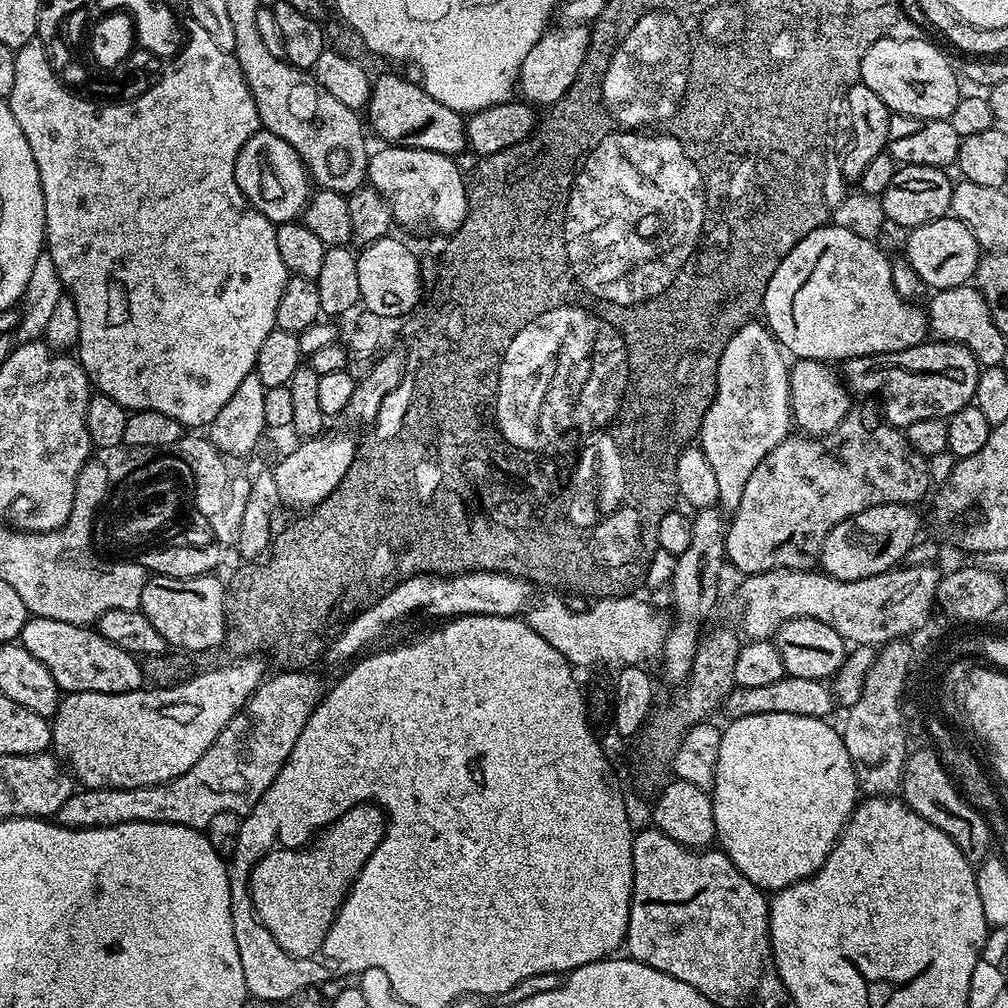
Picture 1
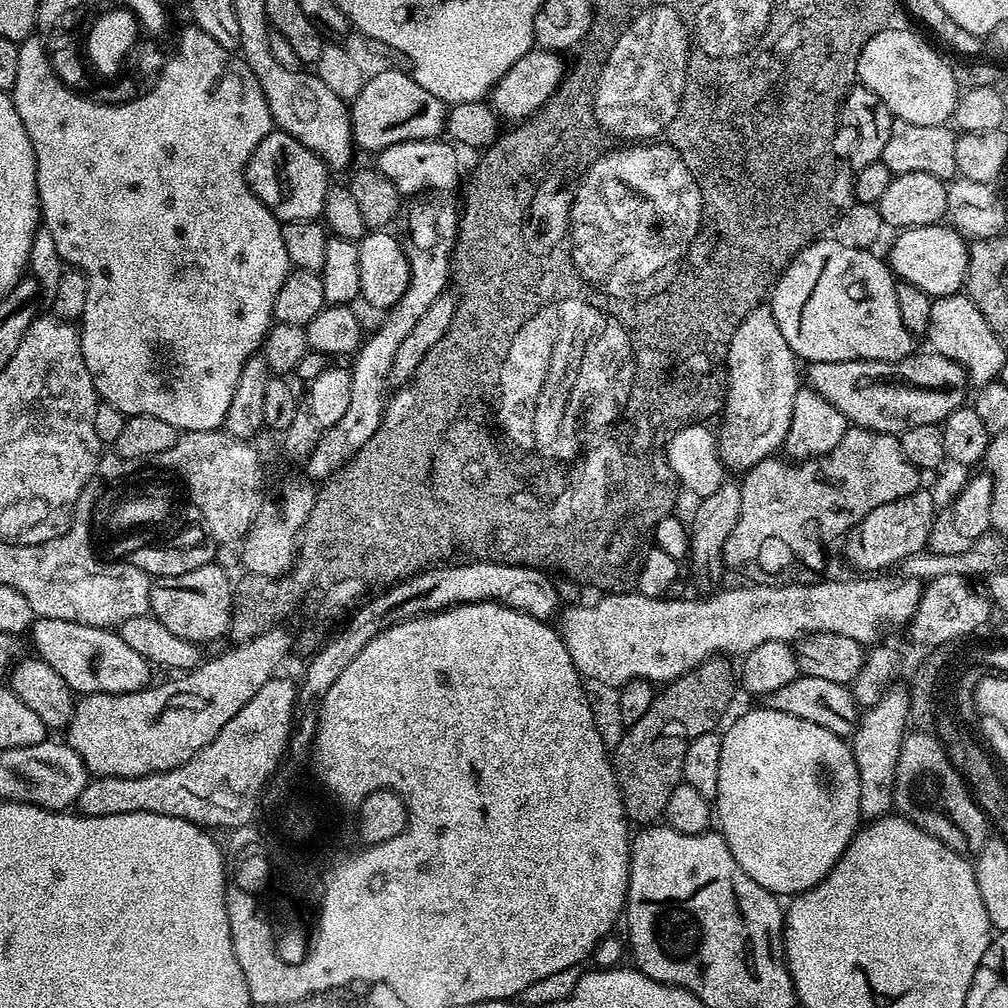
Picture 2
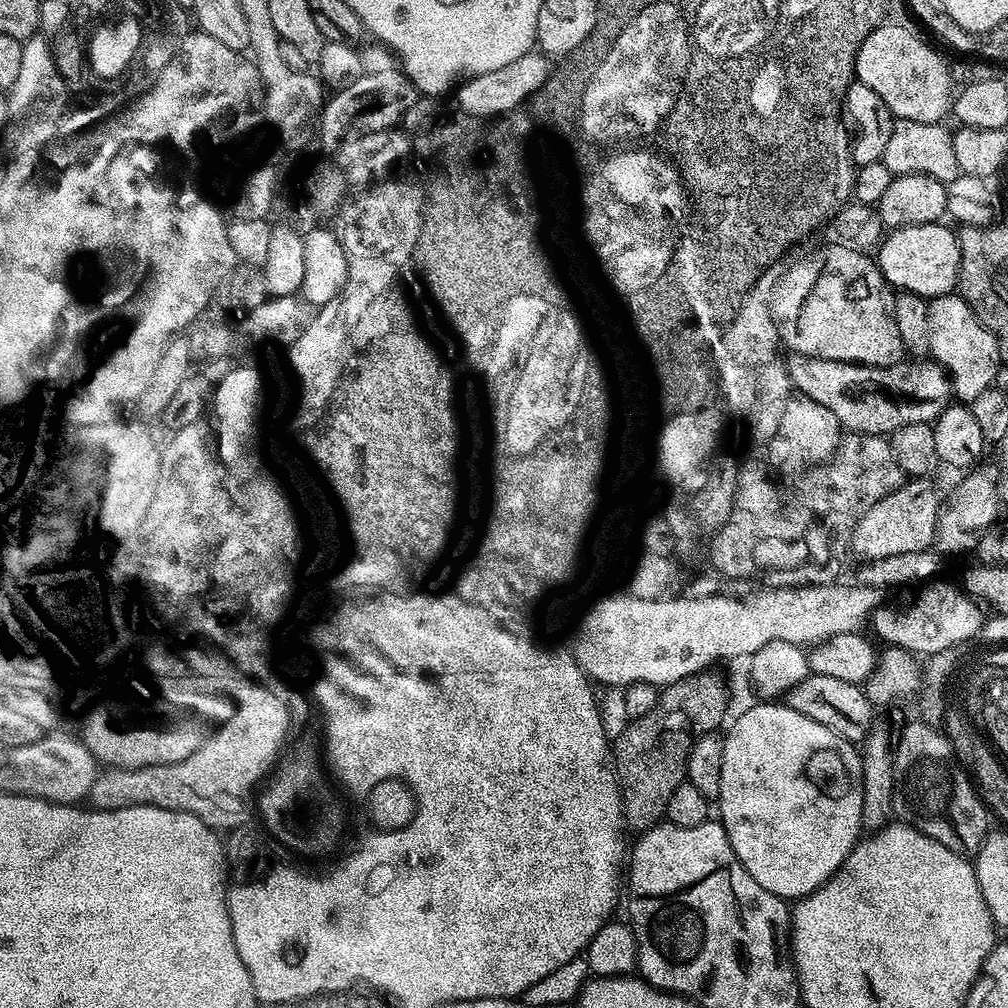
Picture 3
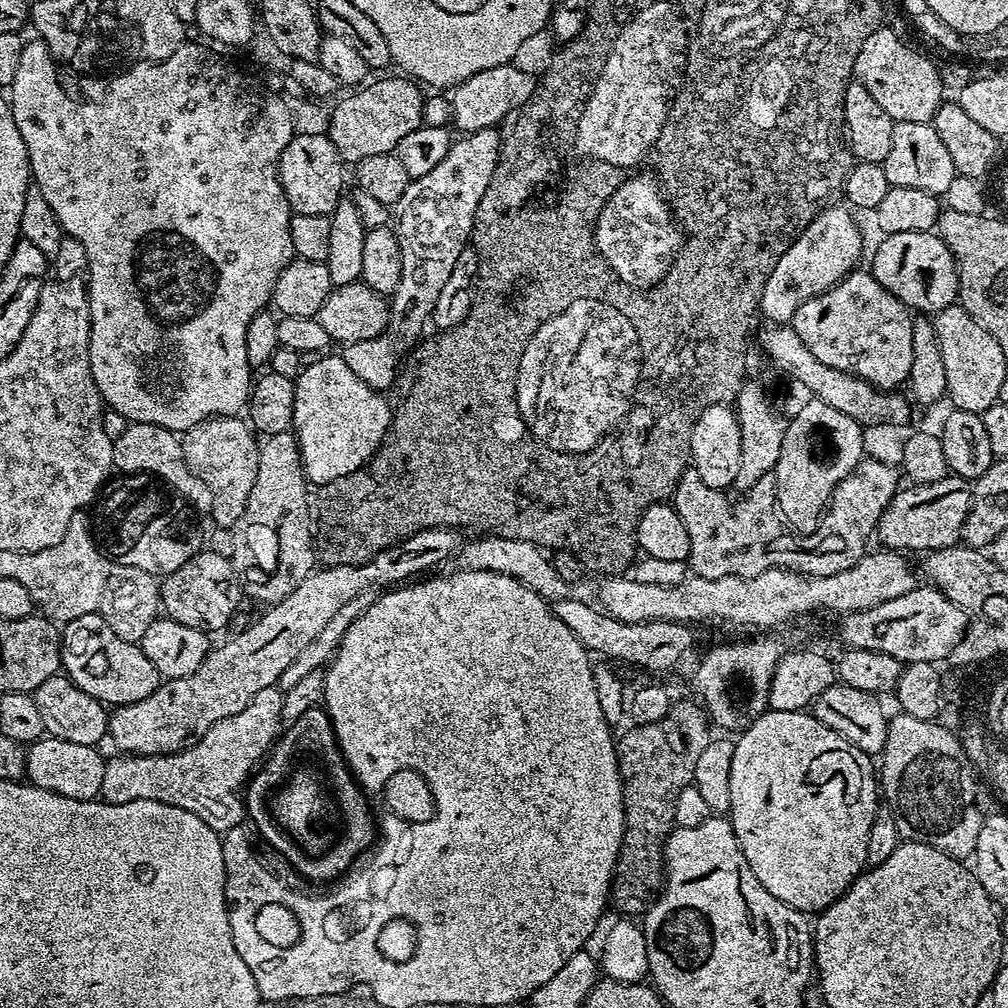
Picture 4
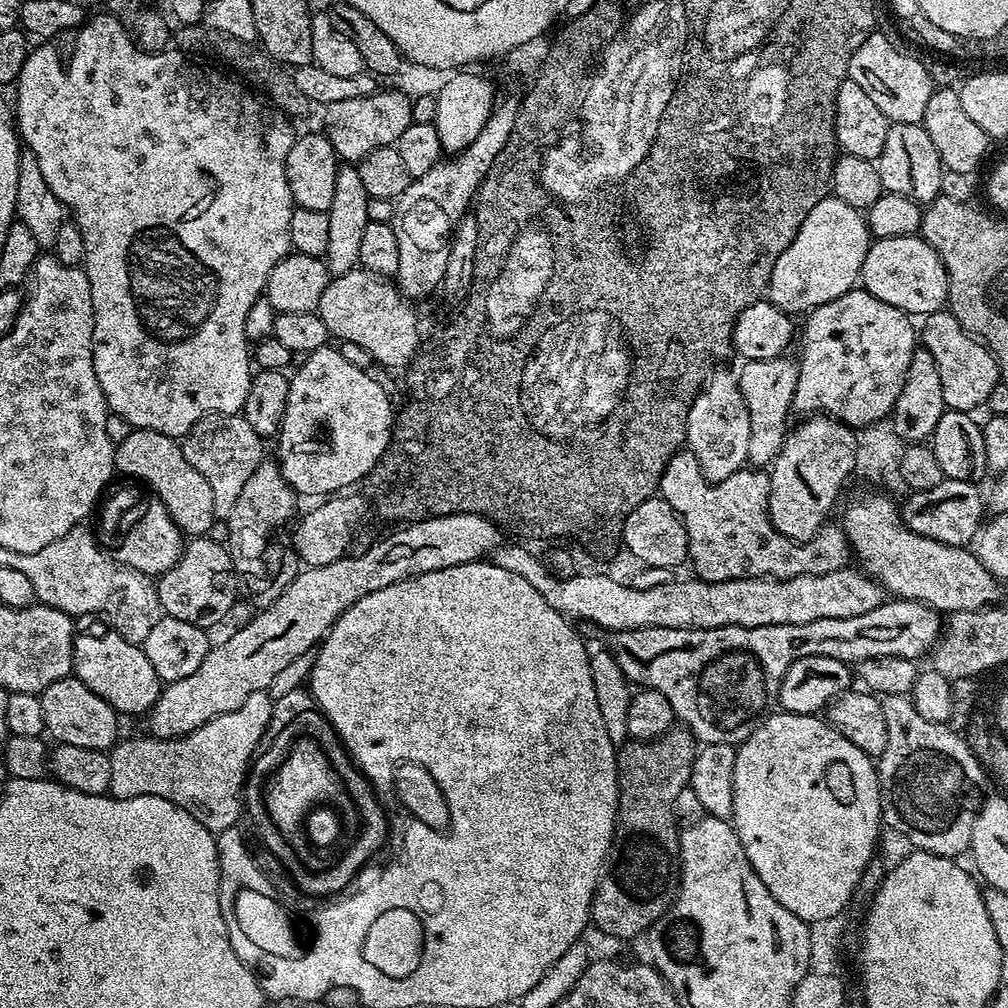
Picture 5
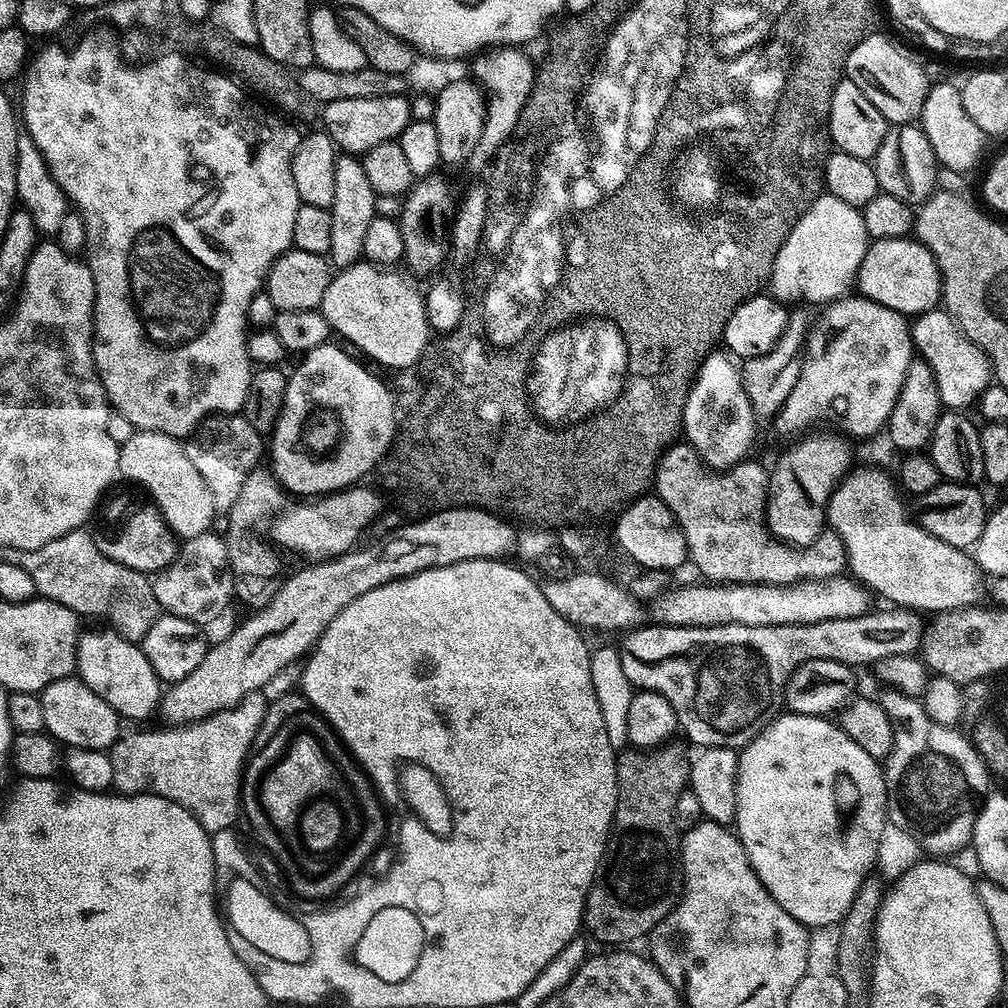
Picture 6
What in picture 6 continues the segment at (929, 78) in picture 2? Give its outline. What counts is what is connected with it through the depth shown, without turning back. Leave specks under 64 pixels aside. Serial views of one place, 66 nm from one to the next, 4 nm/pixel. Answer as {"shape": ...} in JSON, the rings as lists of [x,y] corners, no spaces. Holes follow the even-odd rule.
{"shape":[[[869,34],[854,46],[850,58],[846,58],[844,74],[850,82],[854,82],[854,86],[858,86],[858,90],[862,90],[862,94],[866,94],[866,98],[870,98],[870,102],[874,102],[874,106],[878,106],[889,125],[895,126],[920,119],[930,87],[921,65],[920,60],[911,60],[894,41]]]}

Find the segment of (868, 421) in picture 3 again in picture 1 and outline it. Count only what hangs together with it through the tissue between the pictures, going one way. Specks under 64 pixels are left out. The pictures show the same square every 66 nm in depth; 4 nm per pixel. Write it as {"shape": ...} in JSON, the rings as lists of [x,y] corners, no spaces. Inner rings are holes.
{"shape":[[[925,342],[906,350],[855,356],[852,360],[845,360],[842,364],[842,379],[857,397],[880,396],[884,403],[883,419],[893,427],[905,430],[912,423],[922,422],[923,419],[945,419],[953,416],[958,410],[973,403],[981,371],[982,365],[974,358],[974,354],[970,354],[970,350],[961,344]]]}

